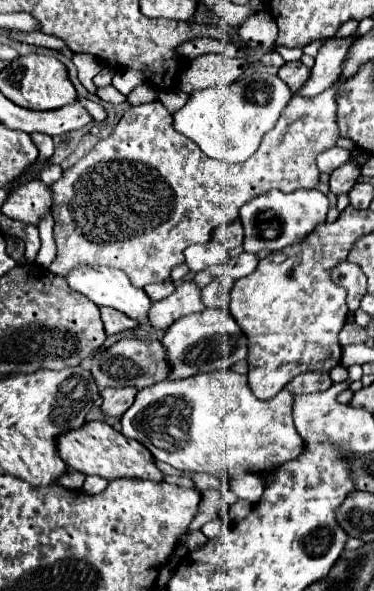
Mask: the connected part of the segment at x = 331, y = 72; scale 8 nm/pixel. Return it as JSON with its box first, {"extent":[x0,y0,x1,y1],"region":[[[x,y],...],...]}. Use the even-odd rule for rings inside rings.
{"extent":[299,37,351,97],"region":[[[351,37],[347,39],[331,39],[327,41],[317,57],[315,57],[315,65],[311,69],[311,75],[309,79],[305,81],[305,85],[299,89],[299,97],[315,97],[317,93],[329,89],[341,75],[341,65],[343,65],[343,59],[347,55],[347,49],[351,45]]]}

